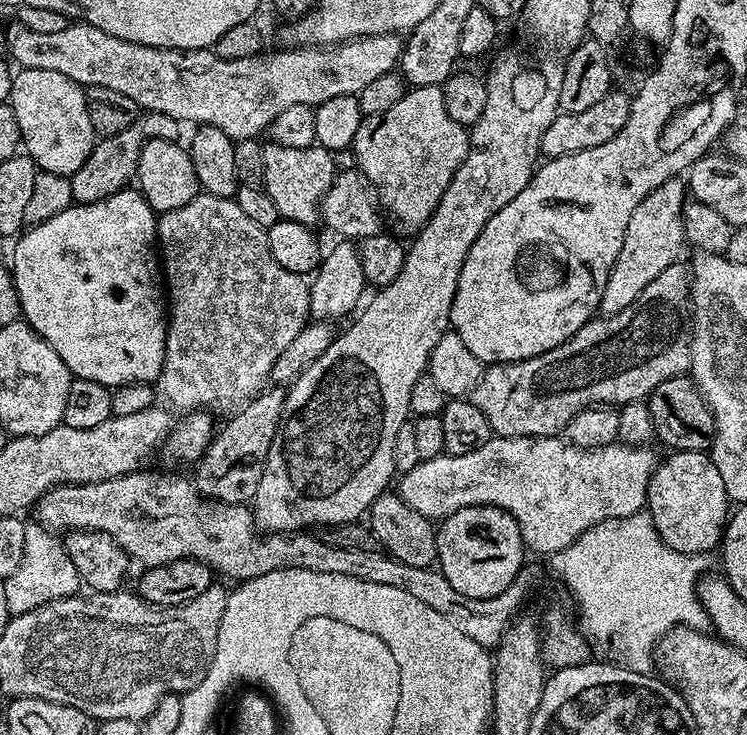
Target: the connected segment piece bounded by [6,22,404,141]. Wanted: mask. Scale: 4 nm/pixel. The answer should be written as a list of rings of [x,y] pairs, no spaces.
[[[12,22],[6,28],[8,34],[8,56],[17,60],[20,68],[30,70],[58,70],[75,84],[93,88],[102,86],[106,90],[118,90],[118,94],[127,94],[134,98],[138,106],[146,112],[170,114],[170,118],[181,122],[189,120],[192,126],[213,124],[218,126],[231,140],[251,140],[259,137],[260,131],[267,129],[286,110],[286,106],[330,102],[330,98],[356,96],[374,78],[393,71],[400,63],[400,54],[404,50],[404,40],[395,32],[377,36],[361,36],[331,47],[292,46],[289,52],[276,52],[227,60],[218,58],[215,50],[178,50],[177,48],[155,48],[126,42],[114,38],[102,30],[83,22],[70,22],[66,30],[54,34],[42,34],[35,30],[26,30],[19,22]]]

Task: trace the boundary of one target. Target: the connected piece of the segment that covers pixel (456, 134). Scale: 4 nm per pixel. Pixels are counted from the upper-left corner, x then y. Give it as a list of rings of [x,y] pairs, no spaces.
[[[441,85],[409,87],[403,98],[394,102],[394,106],[390,106],[390,110],[386,110],[379,119],[374,116],[364,117],[358,126],[358,134],[354,138],[350,152],[351,155],[356,155],[355,167],[368,181],[379,207],[392,215],[393,222],[402,231],[412,234],[423,228],[425,222],[434,214],[442,194],[446,194],[450,178],[454,178],[458,166],[462,166],[468,153],[469,135],[469,129],[465,125],[450,118]]]

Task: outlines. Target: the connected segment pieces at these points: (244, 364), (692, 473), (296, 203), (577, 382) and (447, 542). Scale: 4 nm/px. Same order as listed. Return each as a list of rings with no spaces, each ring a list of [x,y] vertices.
[[[201,194],[193,198],[190,202],[186,202],[186,206],[178,206],[178,210],[170,210],[169,212],[159,213],[156,221],[156,239],[158,241],[158,256],[162,261],[164,260],[164,276],[162,272],[162,280],[166,285],[166,319],[168,322],[168,333],[166,334],[166,350],[164,351],[164,365],[160,371],[160,378],[158,381],[159,387],[162,389],[162,396],[169,400],[167,403],[171,405],[173,409],[184,408],[180,410],[213,410],[212,408],[228,408],[231,409],[233,406],[243,406],[248,403],[254,396],[261,391],[262,385],[260,383],[268,380],[268,375],[271,372],[271,367],[274,366],[274,362],[277,361],[278,356],[282,354],[282,350],[286,346],[290,345],[290,342],[294,341],[297,337],[298,332],[302,331],[304,326],[309,323],[309,310],[308,310],[308,292],[309,292],[309,281],[305,279],[301,273],[291,272],[290,270],[282,270],[282,266],[278,266],[278,262],[274,262],[274,258],[270,254],[270,246],[268,245],[268,233],[262,226],[258,226],[258,222],[253,222],[247,214],[241,210],[236,204],[235,199],[227,200],[226,198],[218,198],[217,196],[209,196],[207,194]]]
[[[673,451],[665,460],[663,457],[650,478],[646,511],[666,546],[687,556],[711,553],[711,548],[723,541],[724,525],[730,515],[726,486],[711,455]]]
[[[271,142],[264,144],[266,158],[266,174],[262,185],[265,192],[274,198],[274,206],[278,206],[278,214],[286,220],[293,220],[299,224],[315,225],[321,219],[320,204],[324,195],[330,190],[338,175],[338,167],[333,153],[325,148],[313,146],[294,150],[284,148],[281,144]]]
[[[677,262],[671,264],[666,270],[662,270],[662,274],[658,274],[658,278],[654,278],[654,282],[650,282],[650,286],[646,286],[646,290],[642,290],[642,294],[638,294],[638,298],[634,298],[634,302],[630,302],[630,306],[626,306],[626,310],[613,316],[601,315],[599,318],[589,320],[569,340],[562,342],[562,346],[554,346],[554,350],[546,350],[546,354],[538,354],[534,358],[515,360],[509,364],[487,365],[480,373],[480,381],[473,386],[470,399],[474,406],[478,406],[478,410],[482,410],[482,414],[486,414],[493,433],[497,436],[554,436],[563,433],[570,418],[574,418],[574,414],[578,414],[582,410],[597,406],[623,406],[647,401],[654,386],[662,386],[662,382],[666,382],[666,378],[685,375],[692,367],[692,341],[690,328],[685,320],[690,312],[690,272],[685,265],[684,268],[682,265],[683,263]]]
[[[489,504],[482,506],[466,506],[450,514],[445,520],[439,521],[436,528],[436,558],[438,571],[454,586],[454,590],[466,594],[466,598],[494,598],[514,582],[514,578],[525,567],[526,549],[524,539],[518,530],[518,522],[501,508]]]

